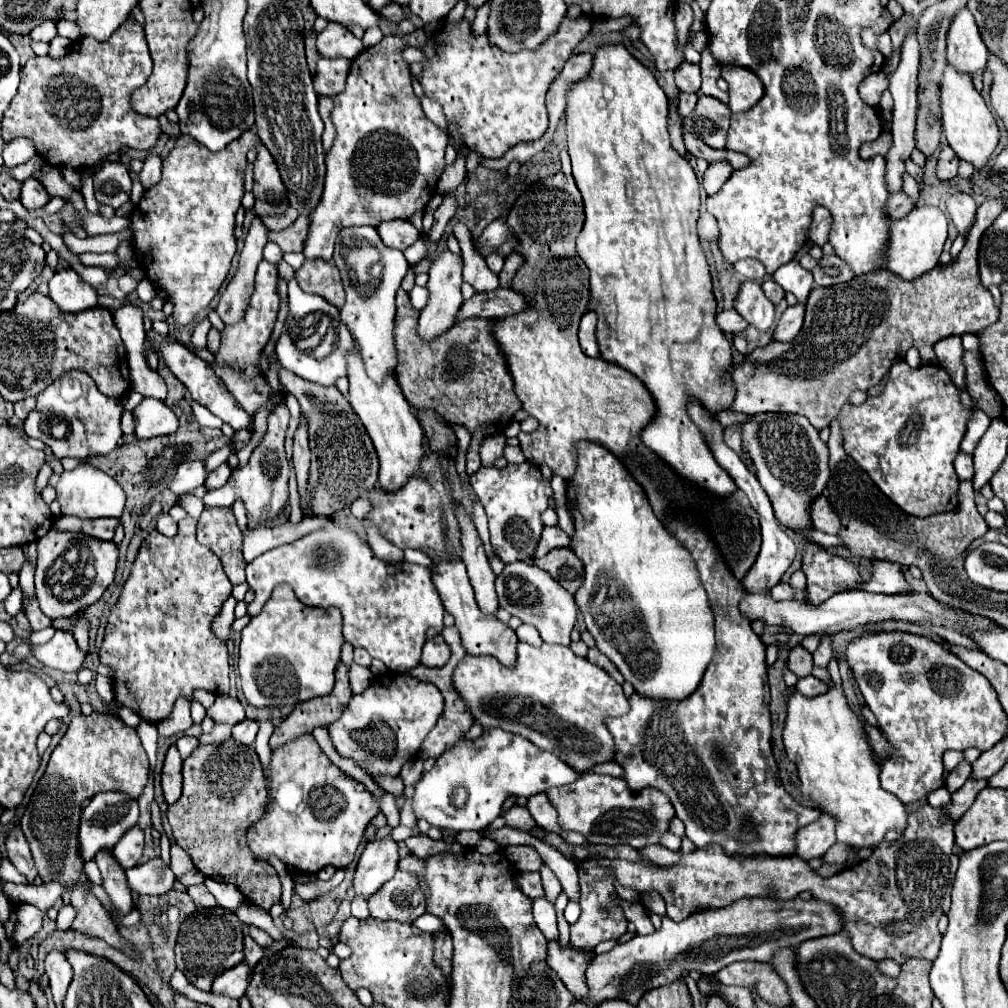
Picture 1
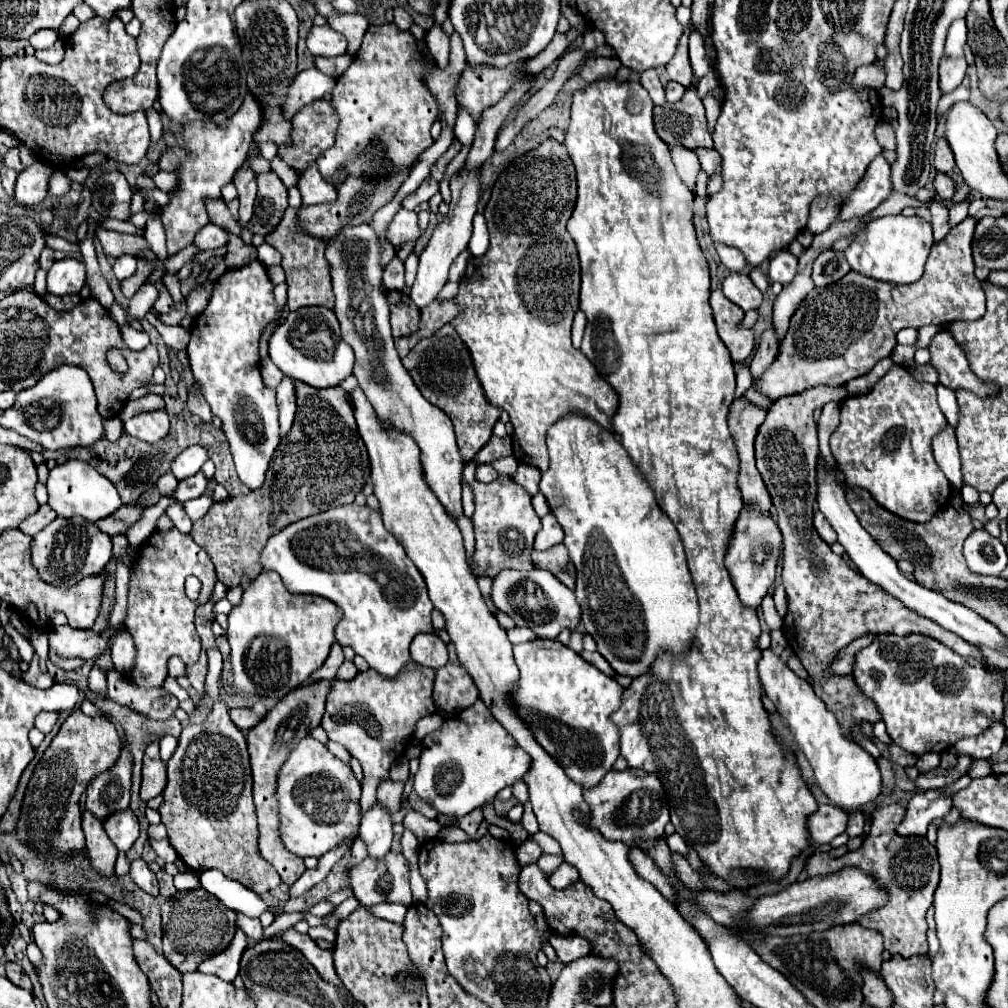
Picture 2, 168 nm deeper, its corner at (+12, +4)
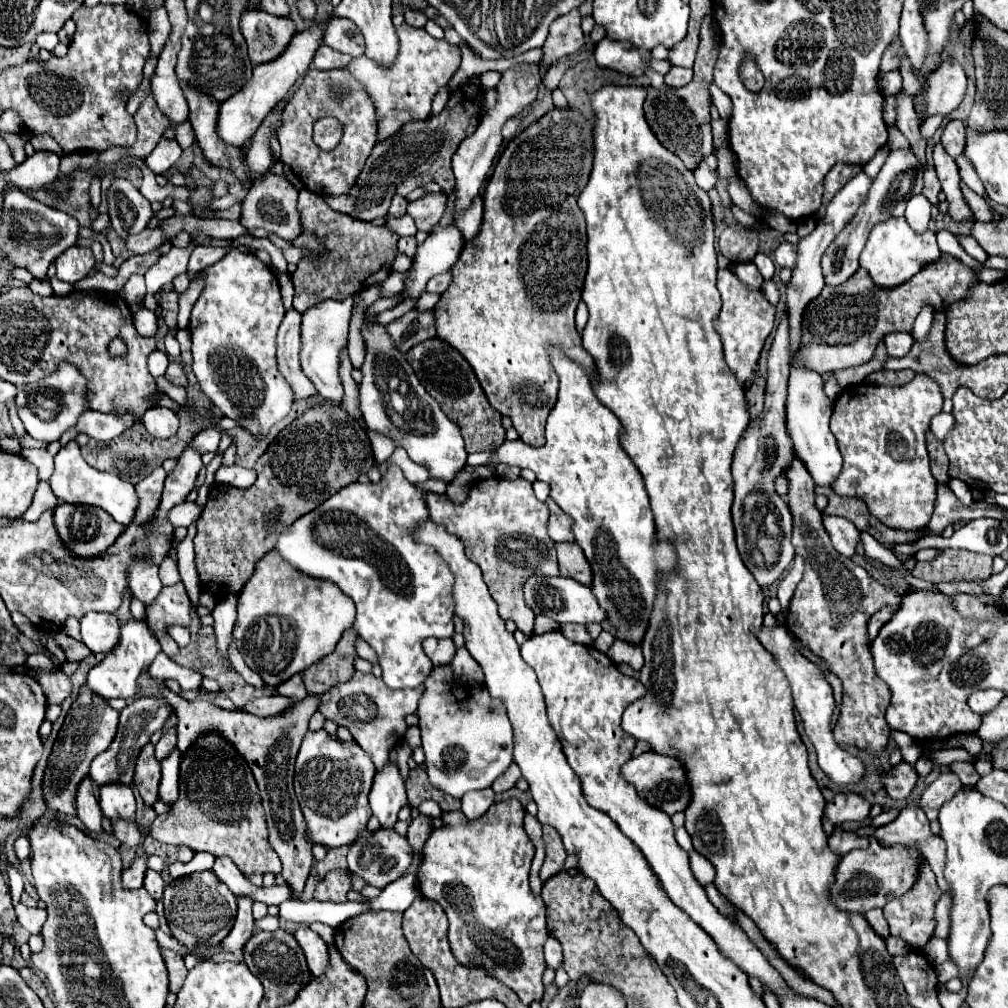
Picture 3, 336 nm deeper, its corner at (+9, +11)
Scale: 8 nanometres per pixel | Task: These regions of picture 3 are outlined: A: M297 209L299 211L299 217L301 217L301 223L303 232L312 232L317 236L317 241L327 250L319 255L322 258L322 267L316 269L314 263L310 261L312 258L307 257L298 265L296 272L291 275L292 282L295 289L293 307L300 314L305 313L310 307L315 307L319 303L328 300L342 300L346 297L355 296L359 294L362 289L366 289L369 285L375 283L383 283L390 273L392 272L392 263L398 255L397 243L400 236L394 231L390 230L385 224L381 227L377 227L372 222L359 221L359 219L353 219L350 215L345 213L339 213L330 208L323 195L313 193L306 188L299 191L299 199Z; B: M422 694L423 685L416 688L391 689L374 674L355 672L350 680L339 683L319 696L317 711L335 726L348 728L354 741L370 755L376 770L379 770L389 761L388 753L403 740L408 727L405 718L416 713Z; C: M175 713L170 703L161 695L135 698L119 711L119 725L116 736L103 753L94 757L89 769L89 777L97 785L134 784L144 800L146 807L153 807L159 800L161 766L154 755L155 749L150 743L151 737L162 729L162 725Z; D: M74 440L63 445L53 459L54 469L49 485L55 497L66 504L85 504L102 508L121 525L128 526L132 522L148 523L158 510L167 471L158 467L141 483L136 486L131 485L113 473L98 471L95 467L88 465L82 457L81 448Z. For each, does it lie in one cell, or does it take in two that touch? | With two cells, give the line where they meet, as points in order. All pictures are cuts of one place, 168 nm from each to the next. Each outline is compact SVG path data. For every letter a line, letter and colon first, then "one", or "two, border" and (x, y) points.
A: one
B: one
C: two, border (149, 742), (137, 755), (132, 777), (133, 782)
D: two, border (135, 486), (138, 503), (133, 521)

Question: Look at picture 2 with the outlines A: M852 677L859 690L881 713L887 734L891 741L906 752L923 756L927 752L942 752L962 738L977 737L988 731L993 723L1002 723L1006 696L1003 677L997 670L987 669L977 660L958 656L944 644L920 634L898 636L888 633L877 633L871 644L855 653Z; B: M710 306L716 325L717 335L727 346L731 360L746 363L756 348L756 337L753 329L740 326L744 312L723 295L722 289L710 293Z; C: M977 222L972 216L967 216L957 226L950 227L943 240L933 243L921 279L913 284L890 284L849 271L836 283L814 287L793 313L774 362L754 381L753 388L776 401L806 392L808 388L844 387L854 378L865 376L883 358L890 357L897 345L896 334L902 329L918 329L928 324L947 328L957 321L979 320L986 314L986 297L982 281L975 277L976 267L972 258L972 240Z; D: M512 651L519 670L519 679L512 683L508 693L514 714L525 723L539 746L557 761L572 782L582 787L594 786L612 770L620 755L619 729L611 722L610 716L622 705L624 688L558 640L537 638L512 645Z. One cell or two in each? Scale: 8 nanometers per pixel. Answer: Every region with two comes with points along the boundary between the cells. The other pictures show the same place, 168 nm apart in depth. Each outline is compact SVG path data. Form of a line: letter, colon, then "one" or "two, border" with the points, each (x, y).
A: one
B: one
C: one
D: one

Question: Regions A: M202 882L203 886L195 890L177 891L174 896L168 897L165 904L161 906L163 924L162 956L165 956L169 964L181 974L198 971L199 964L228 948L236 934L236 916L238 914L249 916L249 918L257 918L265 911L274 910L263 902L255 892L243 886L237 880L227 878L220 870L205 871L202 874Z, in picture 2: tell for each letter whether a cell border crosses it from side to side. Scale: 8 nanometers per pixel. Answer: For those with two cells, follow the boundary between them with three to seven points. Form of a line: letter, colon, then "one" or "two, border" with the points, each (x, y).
A: two, border (203, 886), (205, 890), (237, 915)

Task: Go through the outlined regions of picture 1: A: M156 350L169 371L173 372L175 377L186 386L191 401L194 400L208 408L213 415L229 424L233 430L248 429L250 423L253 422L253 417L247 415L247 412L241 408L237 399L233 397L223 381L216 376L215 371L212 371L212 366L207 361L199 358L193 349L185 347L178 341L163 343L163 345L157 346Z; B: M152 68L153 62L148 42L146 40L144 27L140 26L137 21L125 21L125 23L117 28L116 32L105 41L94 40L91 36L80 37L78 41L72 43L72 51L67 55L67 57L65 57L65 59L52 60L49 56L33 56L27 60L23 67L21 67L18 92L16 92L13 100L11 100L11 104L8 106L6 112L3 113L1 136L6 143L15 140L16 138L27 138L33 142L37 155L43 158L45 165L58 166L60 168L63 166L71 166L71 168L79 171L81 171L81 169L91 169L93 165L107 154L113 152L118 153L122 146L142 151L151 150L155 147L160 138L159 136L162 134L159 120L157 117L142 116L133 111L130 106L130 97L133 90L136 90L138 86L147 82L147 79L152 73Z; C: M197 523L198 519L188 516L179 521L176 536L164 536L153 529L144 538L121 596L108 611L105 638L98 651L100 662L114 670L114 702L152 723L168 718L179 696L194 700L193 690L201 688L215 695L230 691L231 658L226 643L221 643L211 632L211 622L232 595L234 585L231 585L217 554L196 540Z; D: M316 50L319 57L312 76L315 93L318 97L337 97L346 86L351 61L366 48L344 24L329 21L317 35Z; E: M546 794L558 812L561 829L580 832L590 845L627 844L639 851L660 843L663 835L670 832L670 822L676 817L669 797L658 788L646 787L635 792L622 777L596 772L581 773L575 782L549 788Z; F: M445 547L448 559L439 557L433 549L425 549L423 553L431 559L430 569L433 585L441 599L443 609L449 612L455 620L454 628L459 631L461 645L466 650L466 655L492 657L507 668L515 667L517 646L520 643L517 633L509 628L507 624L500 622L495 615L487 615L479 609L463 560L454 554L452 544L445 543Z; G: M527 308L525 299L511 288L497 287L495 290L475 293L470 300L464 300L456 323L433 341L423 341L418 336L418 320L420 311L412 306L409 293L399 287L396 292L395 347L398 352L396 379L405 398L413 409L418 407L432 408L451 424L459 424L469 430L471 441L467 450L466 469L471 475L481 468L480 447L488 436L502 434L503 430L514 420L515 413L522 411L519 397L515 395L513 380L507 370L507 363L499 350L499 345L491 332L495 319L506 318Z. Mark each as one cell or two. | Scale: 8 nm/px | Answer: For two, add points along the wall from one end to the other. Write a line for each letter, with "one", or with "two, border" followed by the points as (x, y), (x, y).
A: one
B: one
C: one
D: two, border (319, 56), (342, 57), (350, 61)
E: one
F: one
G: two, border (493, 321), (484, 317), (470, 317), (456, 322)

